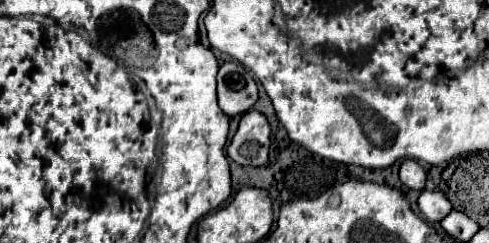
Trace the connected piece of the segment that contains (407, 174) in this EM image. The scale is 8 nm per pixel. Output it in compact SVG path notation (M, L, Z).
M414 159L402 161L400 171L398 171L398 177L400 177L400 181L402 181L406 187L410 187L410 189L424 189L426 173L424 173L424 169L422 169Z

